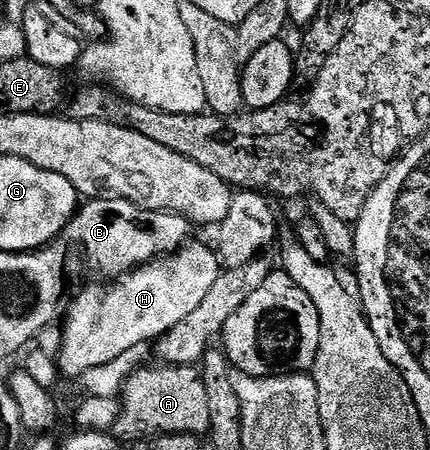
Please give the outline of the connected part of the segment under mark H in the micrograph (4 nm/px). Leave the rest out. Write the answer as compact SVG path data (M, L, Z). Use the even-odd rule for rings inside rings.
M186 243L174 253L158 257L146 265L138 265L123 277L115 278L111 283L104 283L108 285L88 285L73 299L72 306L69 309L67 306L62 317L63 337L58 356L59 372L65 378L83 378L92 368L110 363L130 347L135 347L138 343L155 342L157 337L170 331L170 327L182 323L182 319L186 319L190 311L196 310L202 304L202 299L206 299L210 287L214 287L214 283L220 278L222 266L211 244L192 244Z

